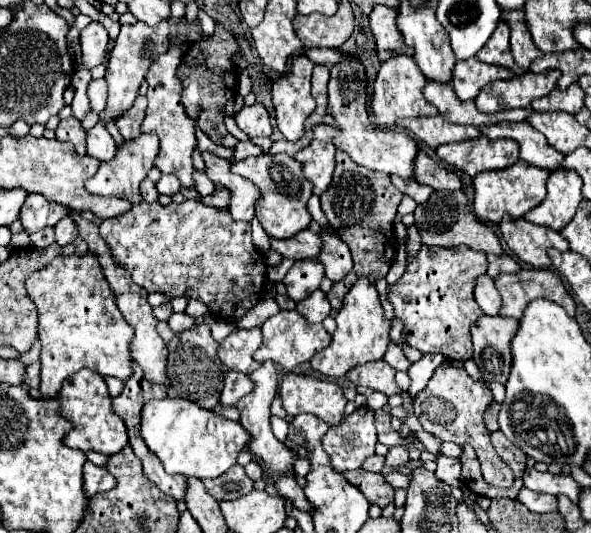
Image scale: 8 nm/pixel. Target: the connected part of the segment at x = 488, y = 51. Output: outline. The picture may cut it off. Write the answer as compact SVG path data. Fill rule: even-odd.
M499 21L497 29L493 31L493 37L485 43L481 53L477 53L477 59L489 65L499 65L499 67L509 67L519 75L525 75L525 69L517 69L511 49L509 49L509 25L505 21Z

